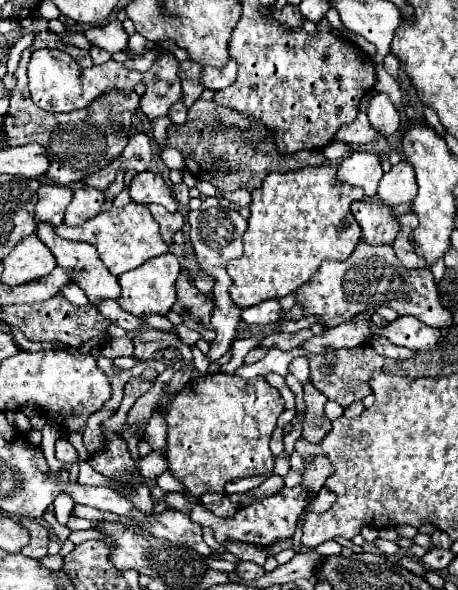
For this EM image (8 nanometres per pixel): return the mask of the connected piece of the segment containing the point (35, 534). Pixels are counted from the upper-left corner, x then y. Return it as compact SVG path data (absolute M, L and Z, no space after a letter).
M22 518L20 522L22 522L22 526L26 526L28 532L30 532L30 542L22 548L22 552L24 552L26 556L30 556L30 558L36 558L36 560L44 558L44 556L46 556L46 550L48 550L48 538L50 538L48 528L44 528L40 522L28 520L28 518Z

